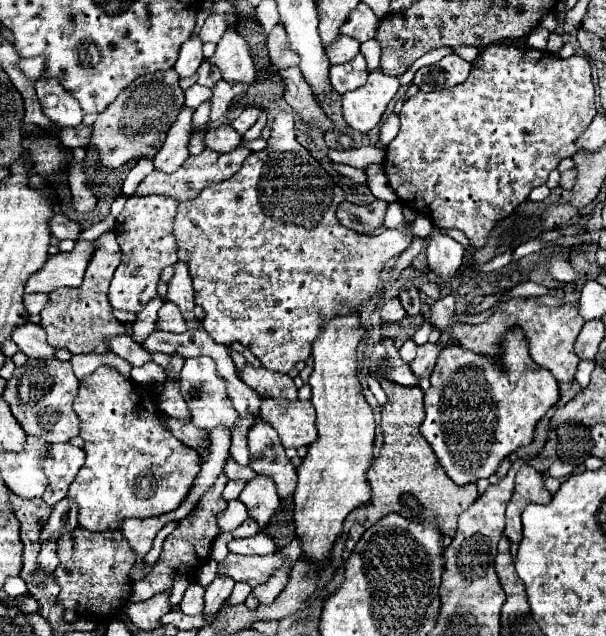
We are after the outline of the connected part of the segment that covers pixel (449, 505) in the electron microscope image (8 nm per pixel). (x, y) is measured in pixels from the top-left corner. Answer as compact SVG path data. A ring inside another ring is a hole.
M382 381L380 385L388 395L388 403L382 407L380 421L384 443L380 455L374 459L366 473L372 487L374 509L384 509L380 511L384 515L400 513L412 523L432 523L440 529L442 535L454 537L458 515L478 497L476 483L460 487L452 479L448 479L448 475L436 461L432 447L422 437L420 423L426 417L422 405L424 391L420 387L402 387L392 381Z

